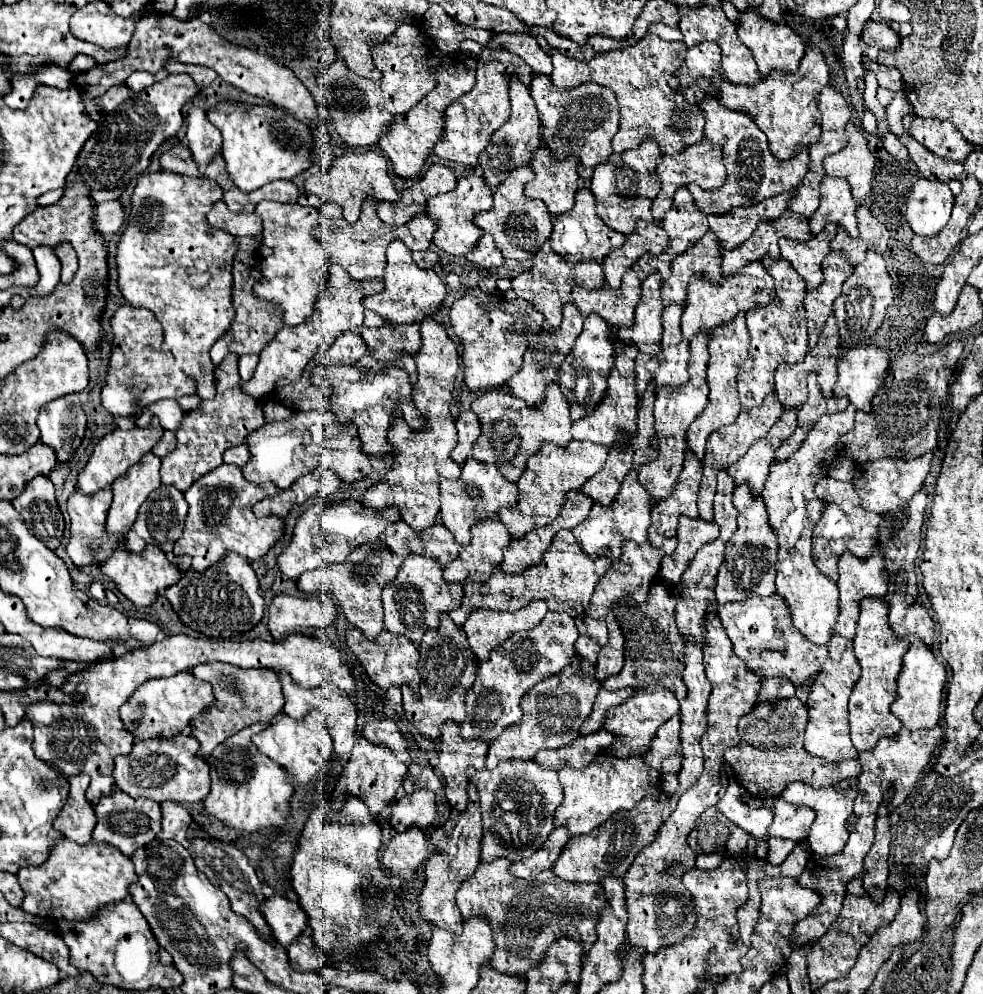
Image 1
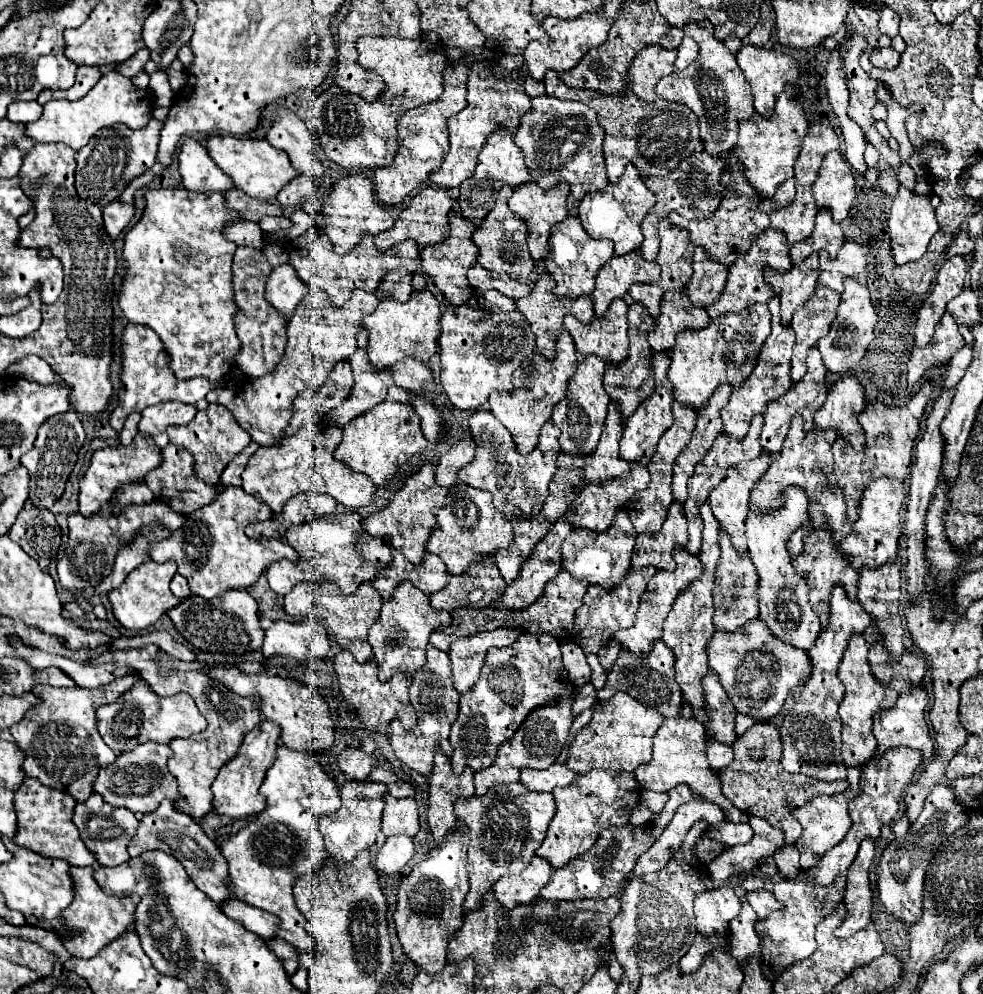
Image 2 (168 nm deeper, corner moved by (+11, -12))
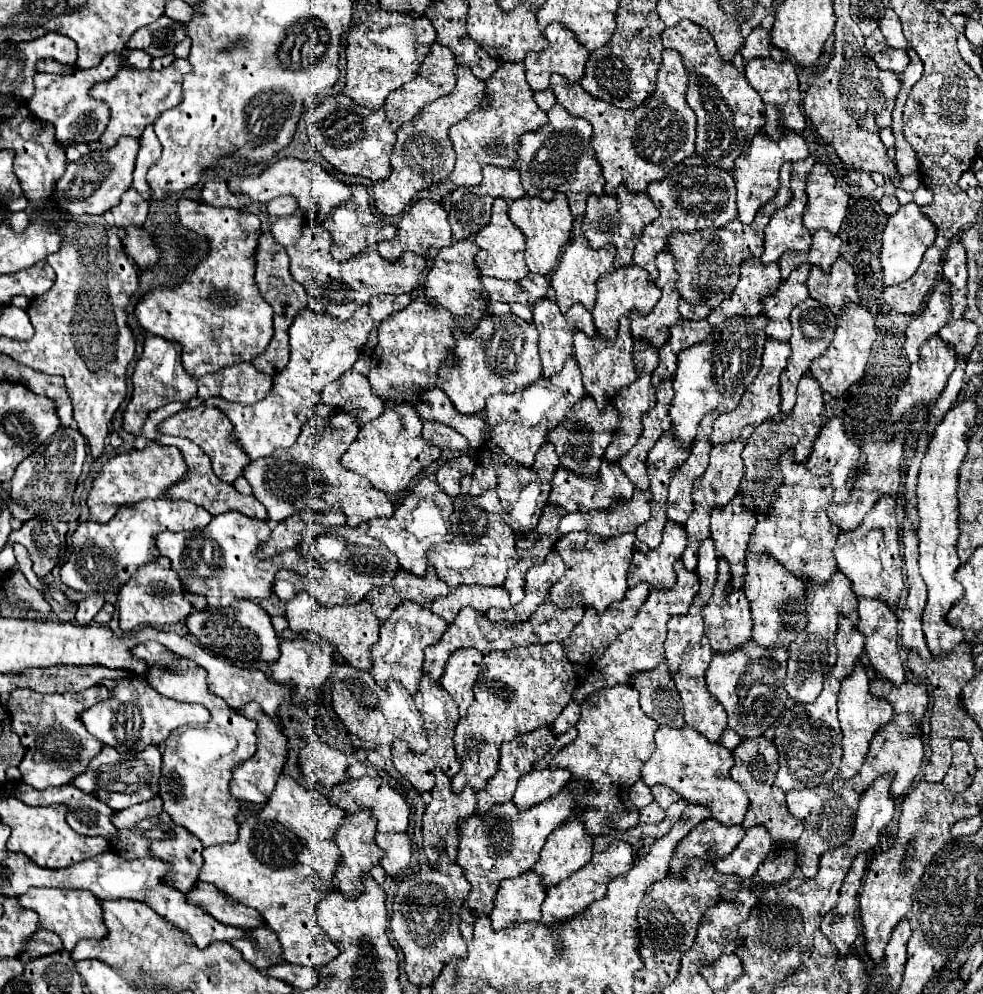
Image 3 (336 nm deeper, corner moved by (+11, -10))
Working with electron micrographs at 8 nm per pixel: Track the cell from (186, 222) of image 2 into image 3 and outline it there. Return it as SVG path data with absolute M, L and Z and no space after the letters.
M179 200L177 218L183 228L189 228L199 236L205 236L211 244L211 252L193 270L193 274L185 276L185 280L179 286L163 288L163 292L153 290L145 300L141 300L135 308L135 316L139 324L153 336L179 342L183 348L183 368L191 376L211 374L233 362L253 360L255 356L261 354L261 350L269 346L273 338L273 310L259 294L257 284L253 280L253 274L255 274L253 260L255 260L259 234L261 234L259 218L251 212L239 212L233 208L217 210L215 206L207 206L205 202L191 202L191 200Z

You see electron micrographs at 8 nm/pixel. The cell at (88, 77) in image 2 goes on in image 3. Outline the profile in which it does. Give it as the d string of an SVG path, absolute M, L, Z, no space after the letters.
M127 50L121 54L107 54L103 62L91 70L75 72L73 76L57 76L57 74L37 74L35 76L35 94L27 102L29 110L37 118L49 118L55 124L55 142L61 148L69 148L71 144L91 144L101 138L109 124L109 106L103 100L95 100L89 96L89 88L97 82L111 80L123 66L131 66L135 70L149 70L151 56L141 50Z

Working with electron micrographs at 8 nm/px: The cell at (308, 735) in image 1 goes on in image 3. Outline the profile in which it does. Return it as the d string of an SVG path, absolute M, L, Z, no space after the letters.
M281 774L277 786L267 802L267 806L245 820L239 826L239 838L233 844L217 844L203 850L203 868L199 872L201 882L209 882L217 886L221 892L231 896L233 900L255 908L269 928L273 928L281 942L281 958L289 964L305 964L313 968L321 968L331 962L339 950L327 936L327 932L319 926L315 912L317 904L327 892L335 890L335 870L341 862L341 852L335 848L333 836L341 826L345 812L337 806L331 806L329 800L313 788L301 786L289 774Z

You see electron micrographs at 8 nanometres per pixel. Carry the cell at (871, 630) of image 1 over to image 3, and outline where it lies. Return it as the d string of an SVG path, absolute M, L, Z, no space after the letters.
M857 664L857 670L853 670L853 674L845 678L845 682L841 682L837 706L839 706L839 724L843 734L843 758L839 764L837 780L849 780L861 770L873 736L893 718L893 708L889 706L889 702L877 702L877 698L873 698L873 694L869 692L867 672L861 664Z

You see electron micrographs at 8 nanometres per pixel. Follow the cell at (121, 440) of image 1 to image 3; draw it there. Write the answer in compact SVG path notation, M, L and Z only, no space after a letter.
M147 442L143 450L117 454L103 466L101 474L93 482L93 490L87 500L91 518L99 524L105 524L117 514L121 506L129 506L145 498L165 498L165 492L177 482L181 482L185 476L187 476L187 464L183 460L183 454L173 446L161 448L153 442Z

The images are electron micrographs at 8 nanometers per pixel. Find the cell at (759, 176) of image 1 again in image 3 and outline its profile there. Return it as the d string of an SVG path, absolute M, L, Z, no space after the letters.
M735 220L723 226L721 230L701 230L697 234L673 234L669 236L669 252L675 260L675 270L679 274L675 286L685 302L707 304L713 308L721 306L723 300L731 296L729 288L733 288L739 280L739 266L743 260L761 258L763 254L763 228L761 224L751 224L755 234L741 234L741 242L751 248L751 252L739 252L739 234L735 234Z

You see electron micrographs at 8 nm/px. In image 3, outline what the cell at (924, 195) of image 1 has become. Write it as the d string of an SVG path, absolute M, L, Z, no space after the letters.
M915 202L901 206L897 210L897 214L887 218L885 234L881 238L883 248L881 248L881 256L879 256L879 260L881 260L879 264L883 270L883 284L887 288L911 278L911 274L919 268L925 250L929 246L933 246L933 242L935 242L935 230L937 228L929 220L925 220L925 216L921 214L921 208Z

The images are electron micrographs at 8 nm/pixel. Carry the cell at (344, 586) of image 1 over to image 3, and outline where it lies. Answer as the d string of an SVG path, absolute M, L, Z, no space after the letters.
M309 592L297 594L297 598L287 602L287 622L289 628L297 634L311 632L317 634L321 640L329 642L333 648L339 650L339 654L345 658L345 662L357 670L371 672L371 646L379 640L379 622L373 618L371 603L363 599L358 606L335 606L325 608L317 602L313 602Z

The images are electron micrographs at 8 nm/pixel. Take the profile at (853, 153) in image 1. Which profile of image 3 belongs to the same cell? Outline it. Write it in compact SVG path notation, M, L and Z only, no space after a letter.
M815 164L805 178L807 210L803 226L813 234L819 228L837 234L849 208L849 196L825 164Z

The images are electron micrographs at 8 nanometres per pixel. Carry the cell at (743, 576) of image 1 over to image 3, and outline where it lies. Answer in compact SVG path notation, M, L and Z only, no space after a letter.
M719 562L719 576L715 582L715 592L711 596L711 600L705 604L705 610L701 612L703 616L703 624L705 624L705 636L709 638L709 646L713 652L735 652L739 648L743 648L749 640L753 622L751 622L751 614L749 614L749 602L745 598L743 590L733 590L731 594L727 594L729 590L729 564L727 562Z

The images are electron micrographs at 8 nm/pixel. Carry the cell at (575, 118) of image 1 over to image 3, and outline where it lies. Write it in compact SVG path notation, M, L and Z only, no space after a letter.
M555 104L555 108L547 112L547 116L549 116L549 124L545 124L545 130L537 130L537 134L521 136L517 162L519 162L523 188L531 198L541 198L541 200L553 200L553 196L561 192L567 196L573 216L583 216L587 198L601 196L605 186L605 178L589 146L593 128L583 118L573 118L561 104Z

